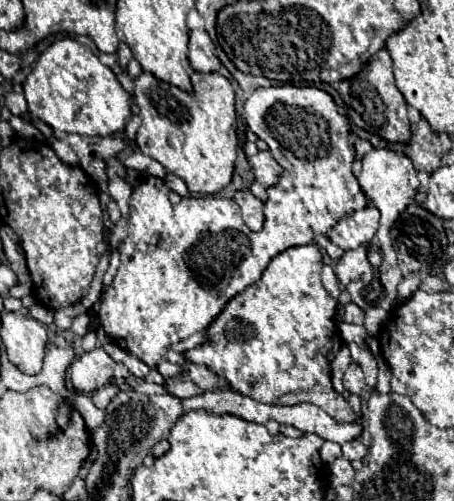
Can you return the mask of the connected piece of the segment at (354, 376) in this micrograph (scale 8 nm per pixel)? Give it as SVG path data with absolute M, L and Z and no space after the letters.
M350 364L348 366L348 370L344 372L344 378L342 378L342 384L344 384L344 390L348 390L348 392L352 392L352 394L362 394L362 390L364 390L364 374L362 374L362 370L360 370L360 366L358 364Z

